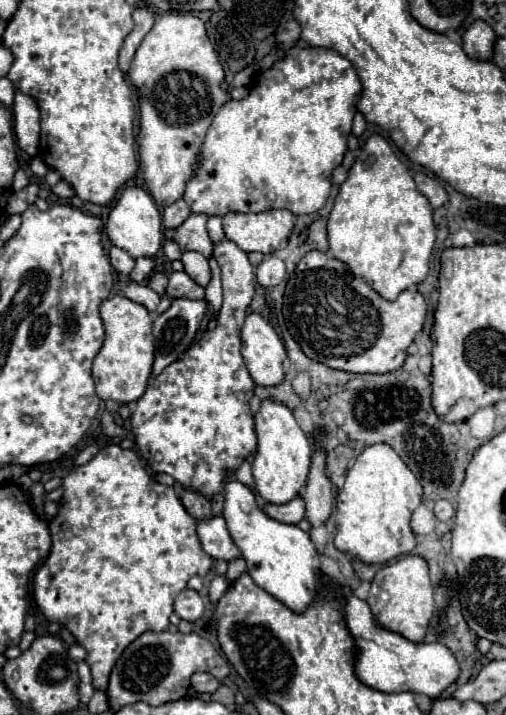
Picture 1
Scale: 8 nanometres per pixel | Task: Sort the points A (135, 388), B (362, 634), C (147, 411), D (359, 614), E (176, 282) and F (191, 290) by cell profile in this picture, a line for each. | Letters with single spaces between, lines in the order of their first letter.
A
B D
C
E F

